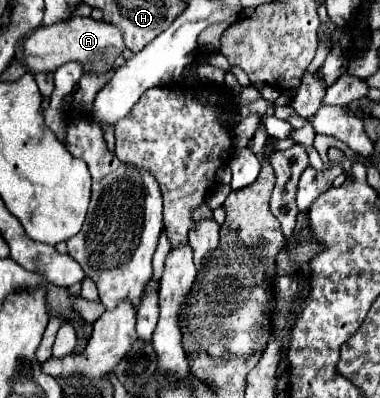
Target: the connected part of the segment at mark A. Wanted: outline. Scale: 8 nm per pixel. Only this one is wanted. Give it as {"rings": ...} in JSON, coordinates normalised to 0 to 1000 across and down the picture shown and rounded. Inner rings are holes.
{"rings":[[[200,40],[174,60],[111,65],[63,101],[63,146],[68,166],[84,181],[142,181],[153,166],[195,151],[216,161],[221,186],[268,191],[300,166],[300,156],[321,141],[326,126],[332,126],[326,90],[316,85],[311,65],[221,40]]]}

